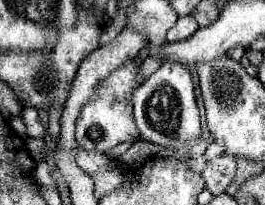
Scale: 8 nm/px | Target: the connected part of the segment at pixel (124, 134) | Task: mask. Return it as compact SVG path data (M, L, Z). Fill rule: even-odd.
M133 62L121 64L115 72L111 72L111 76L107 76L107 80L99 86L99 94L81 108L79 118L77 118L75 138L83 150L109 152L111 148L115 148L121 142L133 144L139 140L139 132L135 128L135 120L133 120L131 96L133 96L137 84L143 84L143 80L145 80L145 74L141 74L139 66L135 66Z

